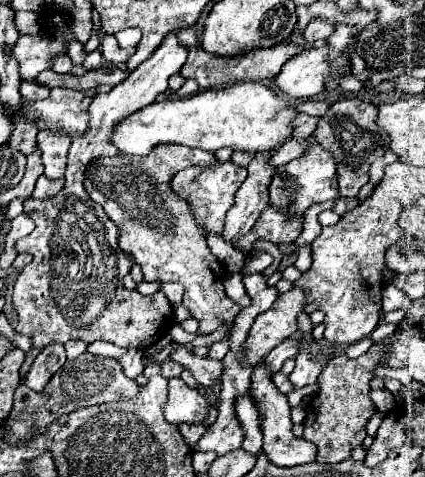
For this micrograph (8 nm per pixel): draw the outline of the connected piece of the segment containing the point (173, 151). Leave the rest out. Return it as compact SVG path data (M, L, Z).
M158 146L148 158L128 158L128 154L102 157L100 162L92 162L84 182L88 196L96 200L106 216L120 228L120 248L130 252L142 266L144 280L180 282L184 286L182 304L200 322L196 332L200 336L208 336L222 326L230 330L240 306L224 294L224 284L220 282L222 264L206 246L206 236L200 234L190 206L180 202L172 192L170 180L188 166L212 164L216 164L212 152L188 150L186 146Z

